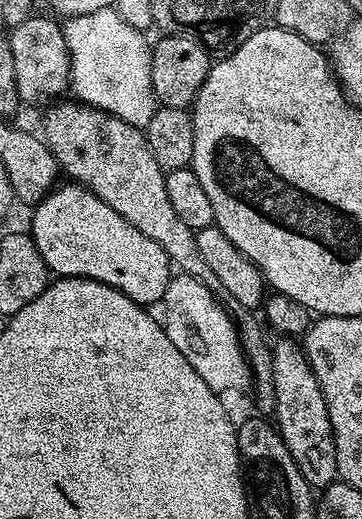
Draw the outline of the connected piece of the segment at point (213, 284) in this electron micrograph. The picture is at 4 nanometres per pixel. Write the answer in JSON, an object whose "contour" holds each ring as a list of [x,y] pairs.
{"contour":[[[74,99],[66,100],[59,100],[47,108],[51,109],[46,113],[46,133],[44,132],[44,140],[54,152],[59,170],[65,176],[67,173],[71,182],[83,185],[104,199],[104,203],[108,203],[116,215],[124,215],[124,219],[128,219],[136,231],[160,243],[178,273],[200,279],[200,283],[212,291],[212,295],[218,298],[223,309],[233,319],[241,349],[250,365],[255,410],[261,416],[271,416],[275,409],[275,384],[272,381],[271,346],[269,340],[266,341],[267,330],[259,318],[259,322],[254,318],[257,316],[252,310],[244,307],[244,303],[239,303],[232,291],[228,291],[228,287],[216,279],[212,267],[208,267],[204,255],[200,255],[200,247],[196,247],[194,238],[195,230],[181,221],[180,215],[176,215],[172,208],[172,202],[168,200],[166,173],[160,163],[156,163],[156,155],[152,155],[148,147],[145,132],[132,123],[124,123],[124,119],[116,115],[105,113],[103,109],[94,109]]]}

